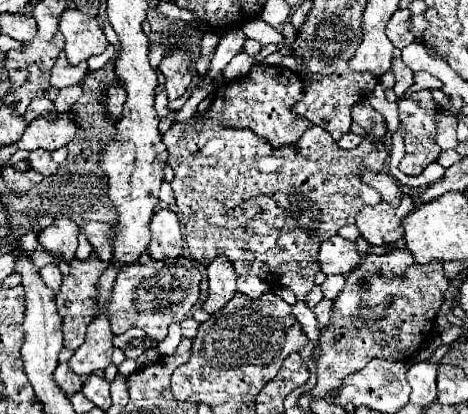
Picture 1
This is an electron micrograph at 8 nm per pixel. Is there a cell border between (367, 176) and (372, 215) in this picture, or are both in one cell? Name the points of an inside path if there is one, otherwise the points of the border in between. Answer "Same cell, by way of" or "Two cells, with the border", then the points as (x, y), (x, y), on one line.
Two cells, with the border (381, 198), (389, 202), (390, 205), (396, 206), (398, 204), (398, 201), (401, 199), (401, 196), (404, 194)

